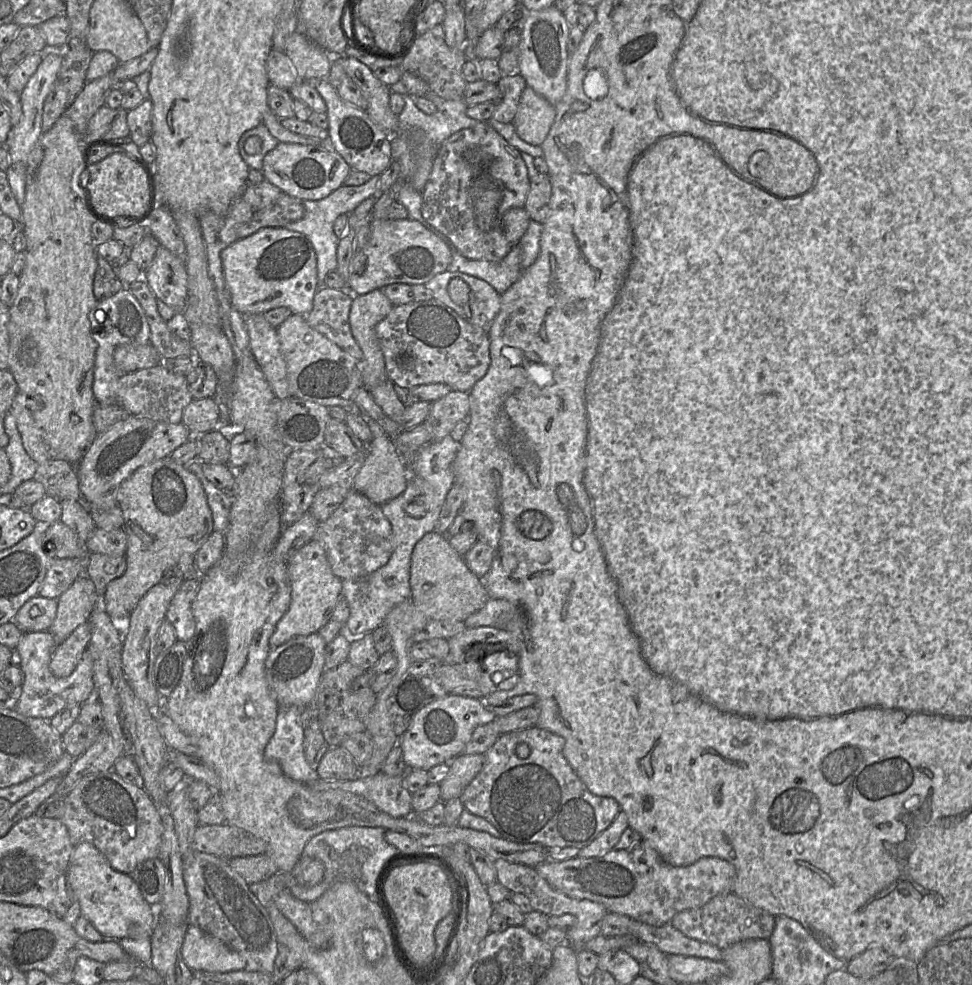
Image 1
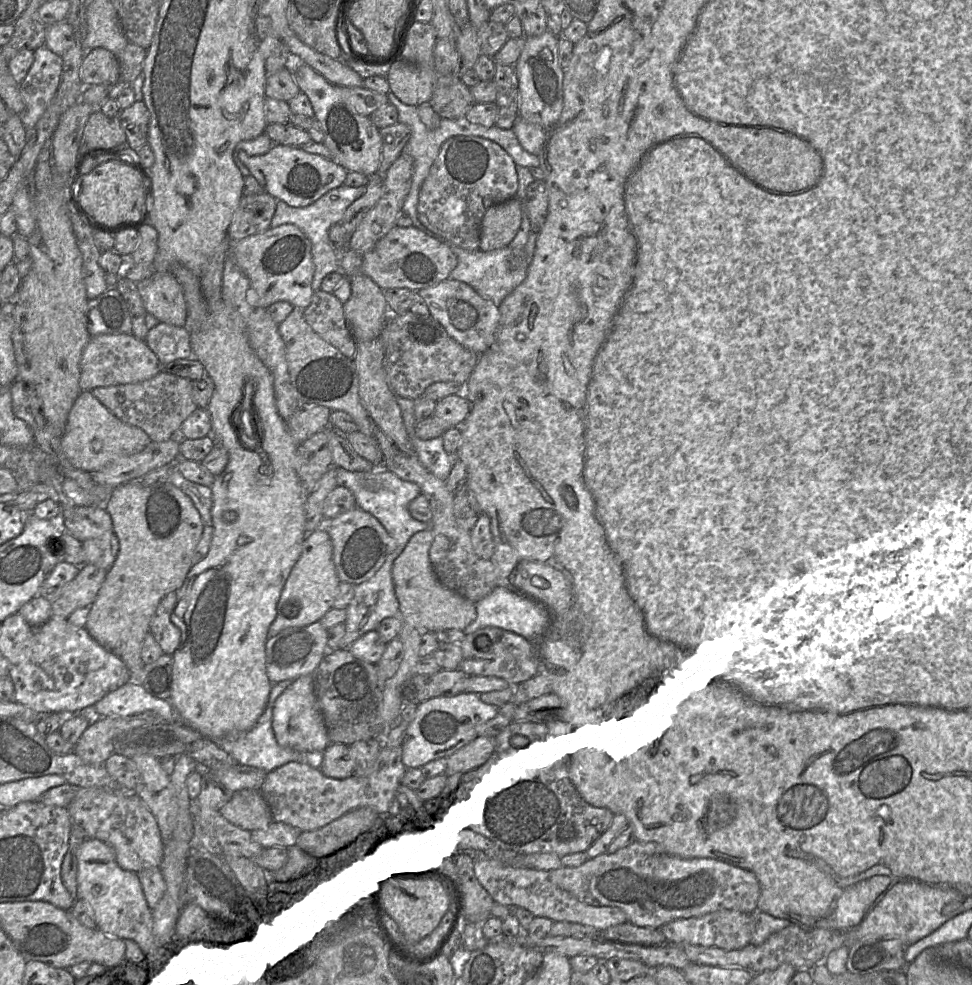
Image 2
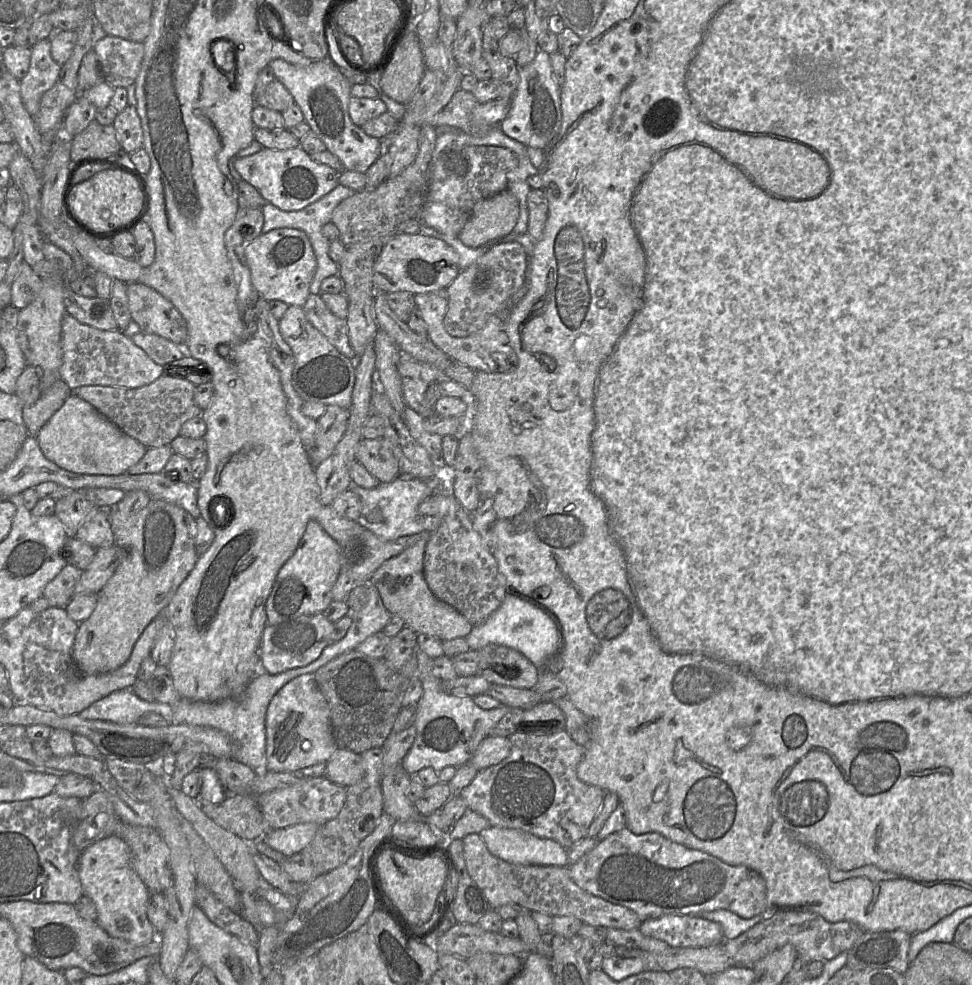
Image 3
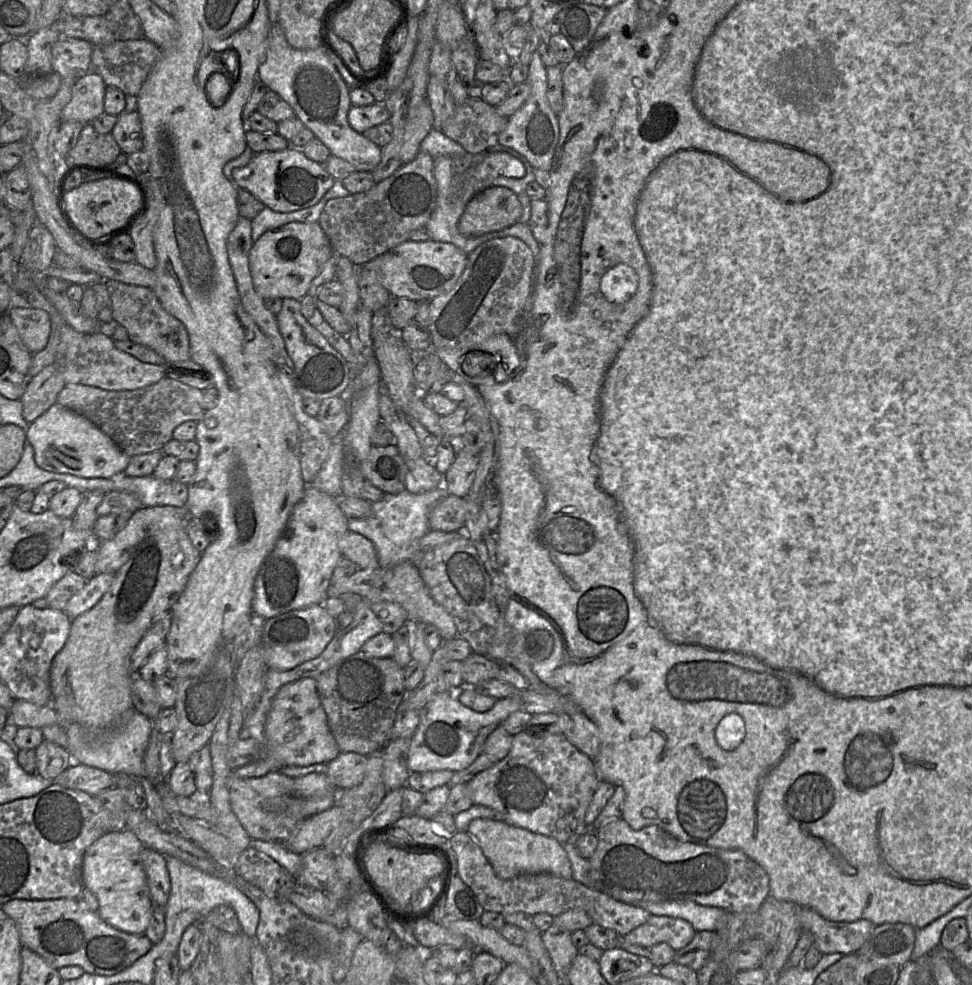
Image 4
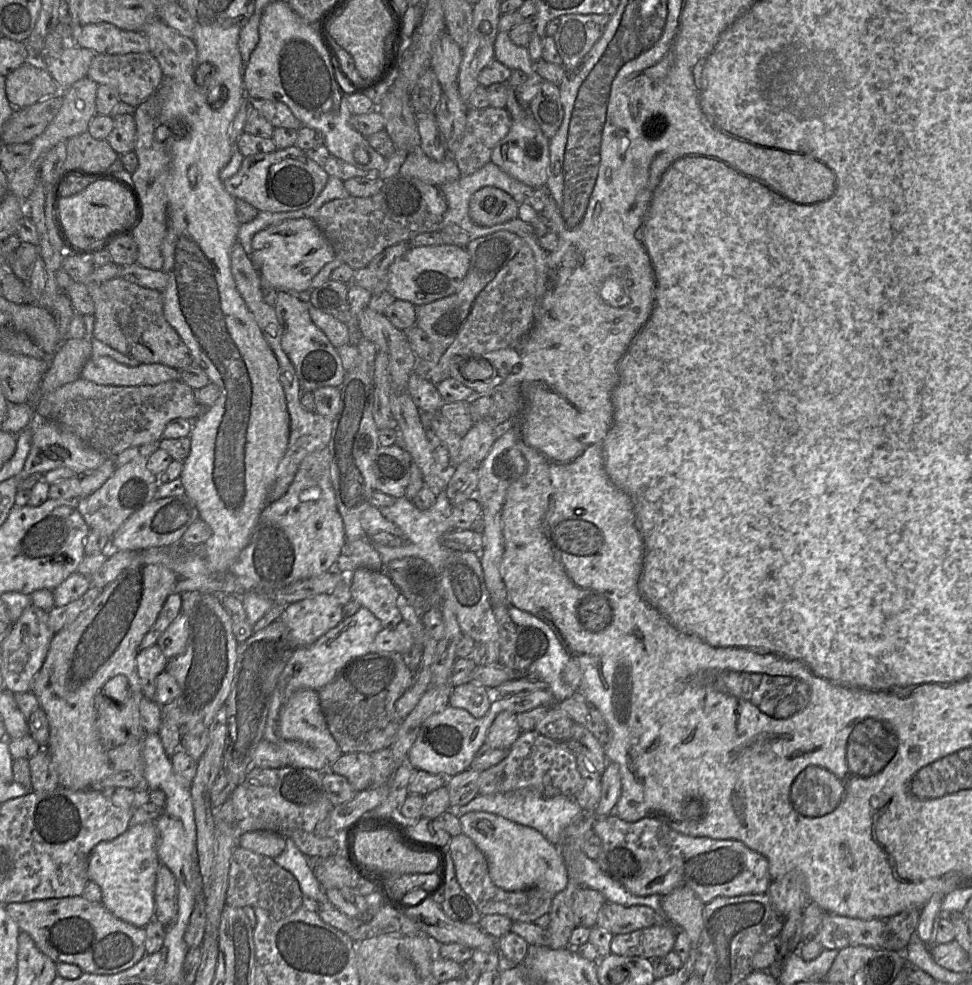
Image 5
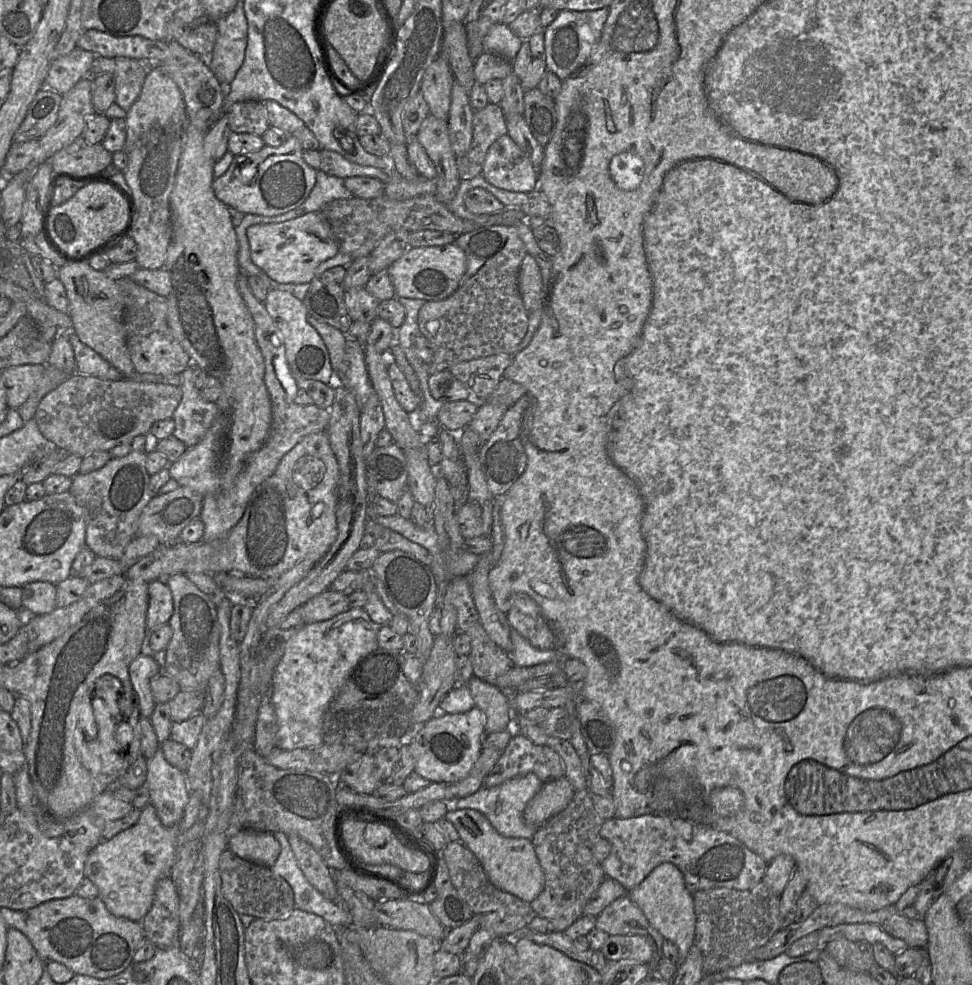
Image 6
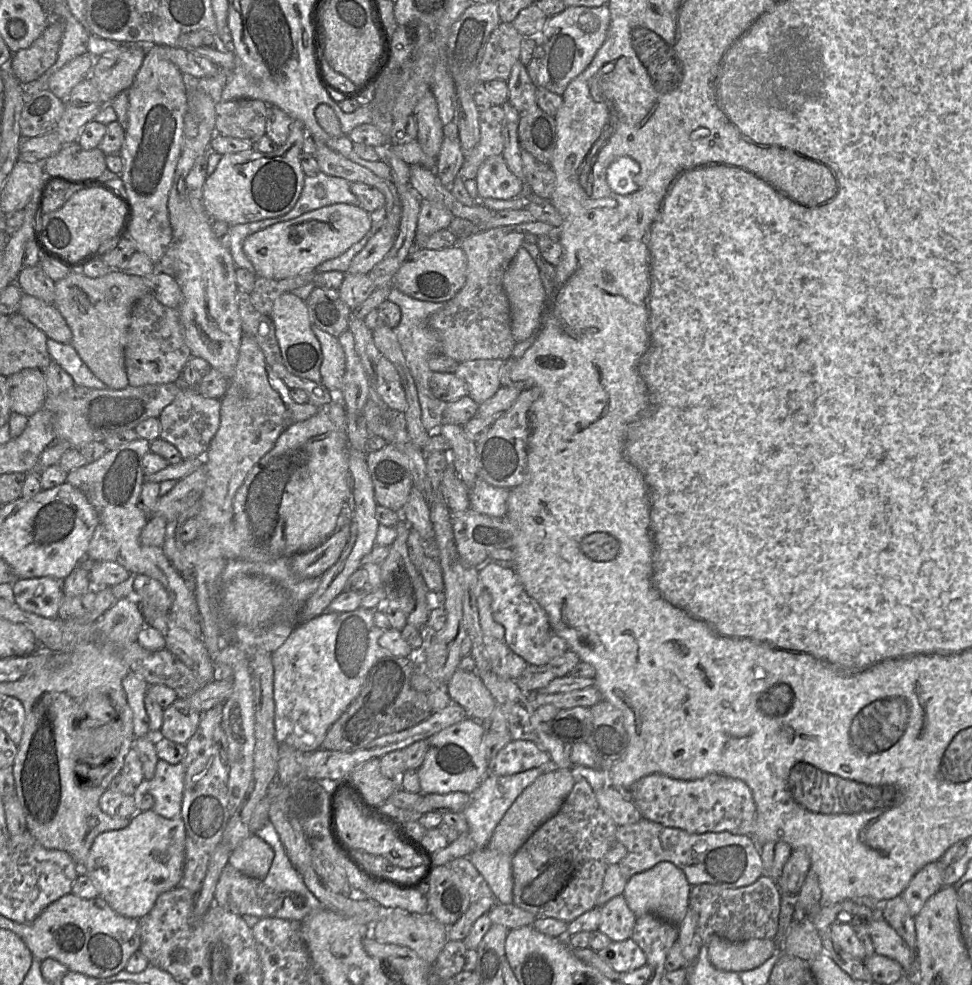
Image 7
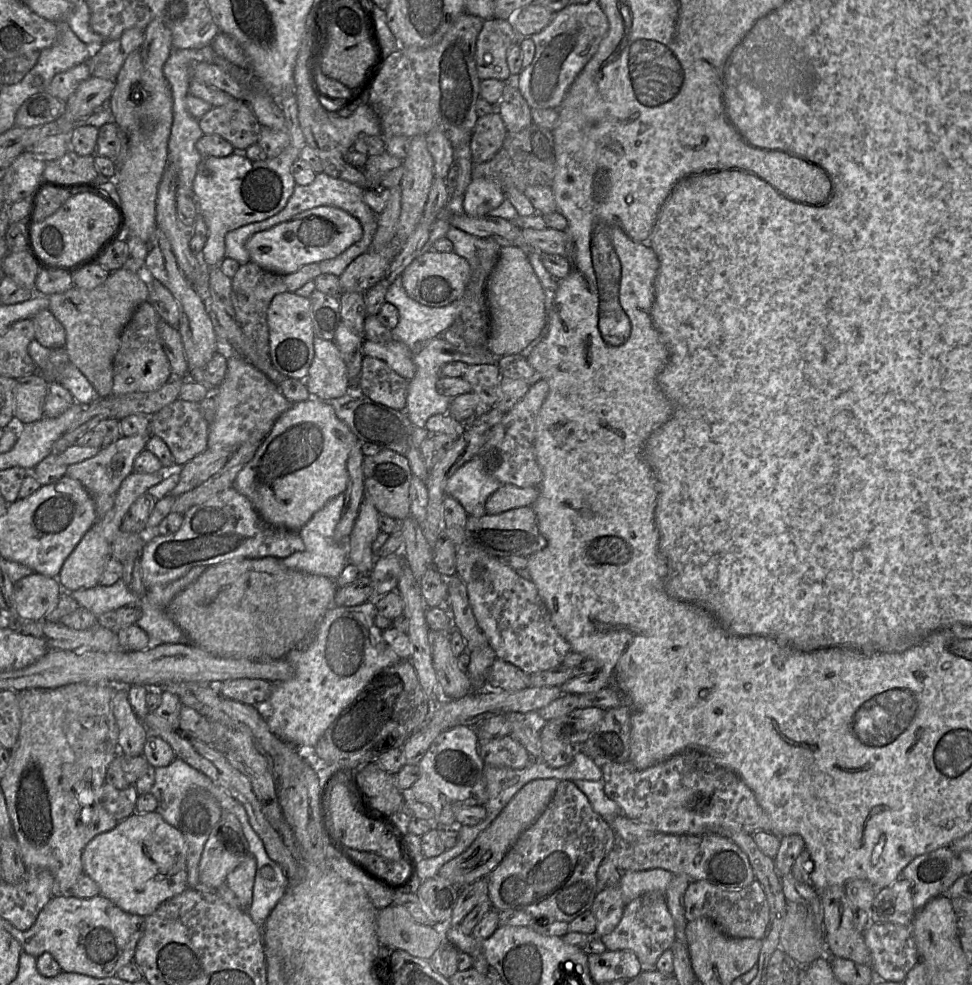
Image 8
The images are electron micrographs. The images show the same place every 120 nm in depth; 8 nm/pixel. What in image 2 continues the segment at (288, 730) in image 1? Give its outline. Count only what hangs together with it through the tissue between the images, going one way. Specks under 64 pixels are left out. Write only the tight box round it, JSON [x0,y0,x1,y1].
[218,680,305,773]

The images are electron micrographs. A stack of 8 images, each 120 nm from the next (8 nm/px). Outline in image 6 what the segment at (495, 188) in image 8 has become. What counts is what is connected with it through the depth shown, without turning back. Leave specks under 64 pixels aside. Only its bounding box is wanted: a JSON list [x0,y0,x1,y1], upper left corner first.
[481,134,539,193]

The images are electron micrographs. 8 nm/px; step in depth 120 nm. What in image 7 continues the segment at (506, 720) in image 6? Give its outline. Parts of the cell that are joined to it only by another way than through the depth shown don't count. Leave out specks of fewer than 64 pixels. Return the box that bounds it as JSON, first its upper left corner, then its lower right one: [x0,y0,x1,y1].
[446,668,495,722]

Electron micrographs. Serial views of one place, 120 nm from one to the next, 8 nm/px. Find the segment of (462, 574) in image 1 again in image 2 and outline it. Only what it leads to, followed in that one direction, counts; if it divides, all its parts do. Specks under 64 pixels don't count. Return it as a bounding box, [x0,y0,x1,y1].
[392,529,476,632]

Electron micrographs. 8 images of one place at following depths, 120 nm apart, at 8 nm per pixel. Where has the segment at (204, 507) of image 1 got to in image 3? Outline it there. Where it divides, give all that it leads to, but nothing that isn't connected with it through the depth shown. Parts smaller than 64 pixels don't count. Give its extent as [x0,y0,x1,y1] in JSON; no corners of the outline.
[71,499,199,675]

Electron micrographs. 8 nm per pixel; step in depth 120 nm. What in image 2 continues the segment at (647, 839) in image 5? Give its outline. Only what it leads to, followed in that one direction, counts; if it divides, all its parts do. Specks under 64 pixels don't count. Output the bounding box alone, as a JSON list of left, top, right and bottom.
[548,836,760,929]

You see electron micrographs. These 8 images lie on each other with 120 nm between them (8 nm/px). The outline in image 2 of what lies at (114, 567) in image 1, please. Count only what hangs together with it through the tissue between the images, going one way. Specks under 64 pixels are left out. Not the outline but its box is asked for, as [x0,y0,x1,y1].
[82,531,119,571]

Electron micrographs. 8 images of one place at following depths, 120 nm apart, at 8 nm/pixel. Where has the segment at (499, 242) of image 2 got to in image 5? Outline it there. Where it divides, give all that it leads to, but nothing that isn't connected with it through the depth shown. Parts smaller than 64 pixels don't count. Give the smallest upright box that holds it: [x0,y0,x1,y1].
[469,186,523,226]

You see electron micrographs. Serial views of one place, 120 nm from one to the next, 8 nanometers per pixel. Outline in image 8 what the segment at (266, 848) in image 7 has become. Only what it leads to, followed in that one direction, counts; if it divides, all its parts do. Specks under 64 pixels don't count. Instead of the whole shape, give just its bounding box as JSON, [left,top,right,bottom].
[225,854,256,909]

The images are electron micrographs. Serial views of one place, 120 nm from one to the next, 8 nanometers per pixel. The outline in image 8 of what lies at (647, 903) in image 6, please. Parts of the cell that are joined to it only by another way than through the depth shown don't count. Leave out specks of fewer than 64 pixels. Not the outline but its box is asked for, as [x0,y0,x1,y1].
[620,868,673,904]

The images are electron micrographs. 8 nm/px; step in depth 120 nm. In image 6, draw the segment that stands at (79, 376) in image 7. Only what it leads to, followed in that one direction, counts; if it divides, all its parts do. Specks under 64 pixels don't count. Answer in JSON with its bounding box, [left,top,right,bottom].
[65,331,124,381]

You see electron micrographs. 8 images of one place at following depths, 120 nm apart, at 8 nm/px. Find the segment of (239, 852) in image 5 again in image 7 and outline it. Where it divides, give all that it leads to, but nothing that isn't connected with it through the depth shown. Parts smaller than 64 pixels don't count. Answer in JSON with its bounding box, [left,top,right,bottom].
[215,864,283,917]

